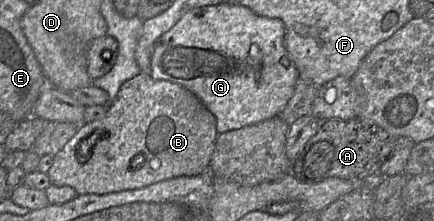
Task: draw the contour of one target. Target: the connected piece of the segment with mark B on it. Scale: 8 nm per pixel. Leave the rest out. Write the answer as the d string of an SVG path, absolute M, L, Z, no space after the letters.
M141 72L122 84L104 118L79 126L76 134L55 154L48 175L51 184L71 186L78 195L135 190L174 177L197 176L209 171L218 134L215 115L194 93L177 83L156 80Z

